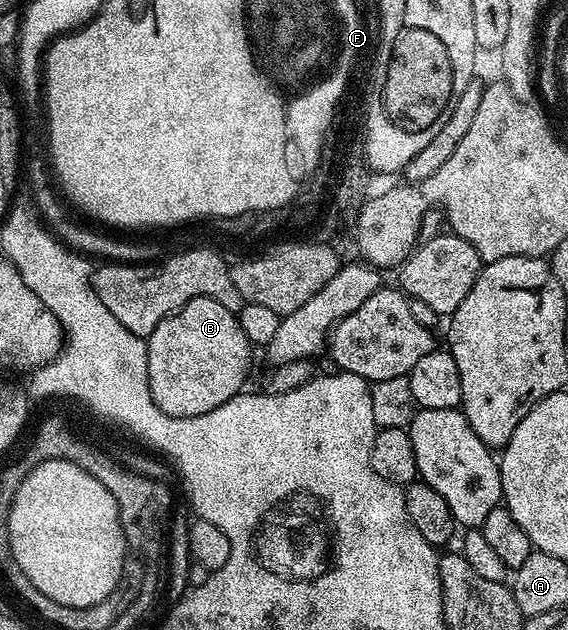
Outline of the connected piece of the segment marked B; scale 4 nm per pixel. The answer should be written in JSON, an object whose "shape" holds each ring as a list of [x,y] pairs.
{"shape":[[[198,297],[177,311],[167,315],[147,337],[148,345],[148,384],[154,397],[154,405],[170,417],[198,417],[218,409],[226,401],[245,390],[244,382],[248,379],[248,366],[252,363],[254,348],[249,343],[246,333],[242,333],[237,312],[218,305],[216,299]]]}

